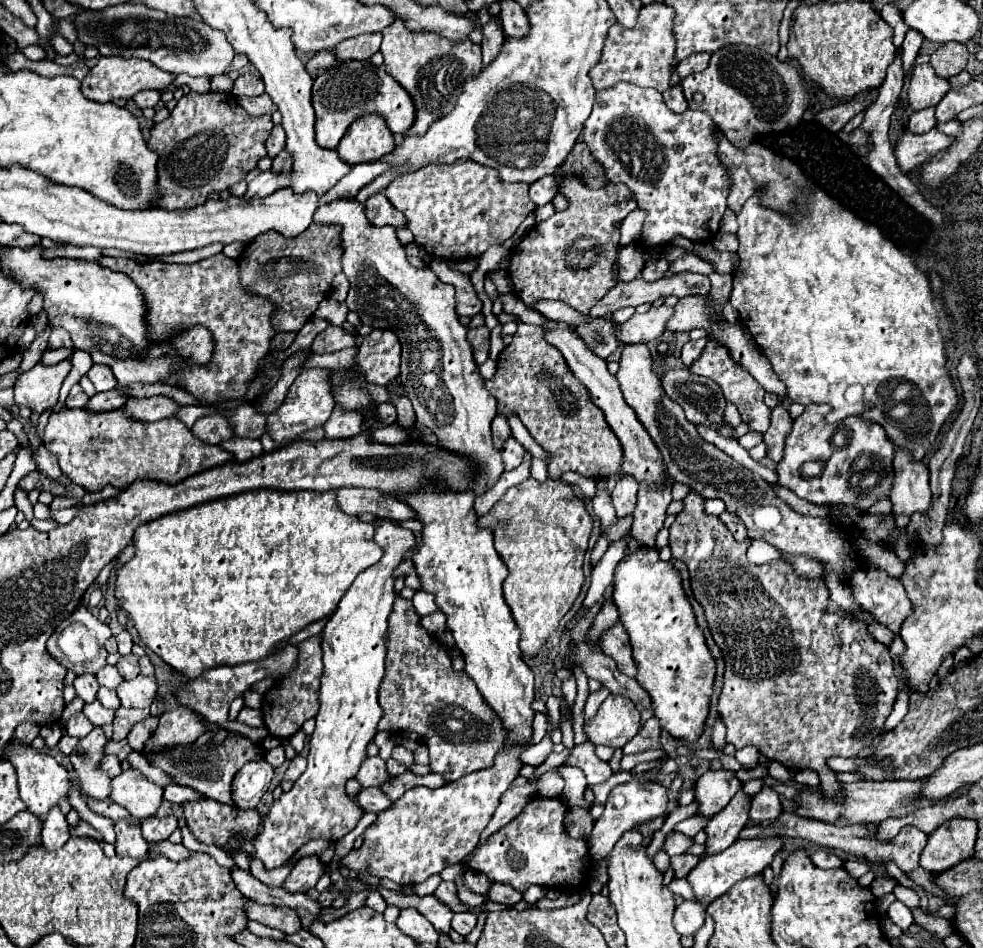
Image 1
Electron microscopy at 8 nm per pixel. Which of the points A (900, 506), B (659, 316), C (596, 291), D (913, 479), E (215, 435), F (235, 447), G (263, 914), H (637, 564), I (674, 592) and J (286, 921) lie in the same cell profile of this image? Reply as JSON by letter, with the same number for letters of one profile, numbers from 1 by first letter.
{"A":1,"B":2,"C":3,"D":1,"E":4,"F":5,"G":6,"H":7,"I":7,"J":6}

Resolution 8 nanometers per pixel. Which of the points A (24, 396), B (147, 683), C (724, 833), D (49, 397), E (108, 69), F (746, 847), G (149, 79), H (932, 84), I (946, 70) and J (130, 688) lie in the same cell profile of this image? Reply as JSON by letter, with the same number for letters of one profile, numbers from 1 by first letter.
{"A":1,"B":2,"C":3,"D":1,"E":4,"F":5,"G":4,"H":6,"I":7,"J":2}

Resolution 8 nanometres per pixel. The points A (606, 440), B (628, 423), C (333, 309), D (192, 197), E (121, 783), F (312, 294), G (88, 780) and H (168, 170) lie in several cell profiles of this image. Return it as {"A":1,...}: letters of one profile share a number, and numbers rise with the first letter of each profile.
{"A":1,"B":2,"C":3,"D":4,"E":5,"F":6,"G":7,"H":4}

